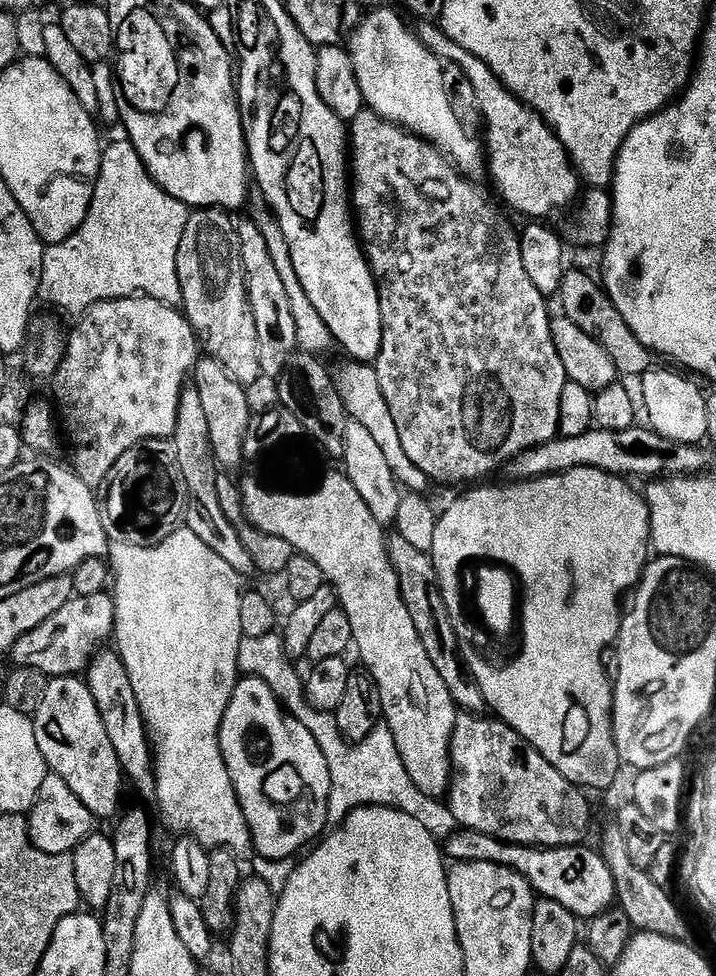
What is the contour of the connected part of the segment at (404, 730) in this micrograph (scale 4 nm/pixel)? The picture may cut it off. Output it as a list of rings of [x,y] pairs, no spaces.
[[[334,470],[331,479],[324,484],[323,491],[311,496],[311,499],[269,495],[252,483],[240,491],[240,498],[244,503],[247,523],[266,534],[274,534],[274,538],[286,538],[286,542],[290,542],[299,555],[314,558],[314,562],[318,562],[318,570],[322,570],[325,581],[336,591],[339,607],[344,609],[346,618],[350,618],[355,651],[360,651],[360,660],[365,664],[361,665],[378,686],[382,720],[388,725],[390,734],[394,734],[394,742],[398,742],[398,754],[402,754],[402,766],[406,766],[406,774],[410,774],[414,786],[418,786],[422,794],[435,800],[444,800],[452,786],[450,742],[458,709],[450,698],[450,690],[446,690],[446,682],[442,682],[434,662],[430,662],[430,654],[426,654],[426,646],[422,646],[418,630],[414,630],[406,602],[402,602],[402,590],[388,553],[385,525],[380,524],[374,514],[370,514],[370,506],[362,502],[362,494],[354,490],[348,477],[340,470]]]

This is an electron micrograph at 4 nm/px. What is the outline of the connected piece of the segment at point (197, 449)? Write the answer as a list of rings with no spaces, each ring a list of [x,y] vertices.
[[[194,386],[185,387],[178,402],[178,418],[176,430],[172,433],[172,445],[178,458],[180,473],[184,479],[184,495],[186,497],[186,527],[198,534],[226,566],[230,566],[236,575],[247,578],[256,572],[256,566],[250,556],[250,550],[242,546],[242,538],[235,524],[231,524],[218,502],[218,465],[212,453],[210,442],[210,425],[206,422],[206,414],[202,407],[202,398],[198,398],[198,390]]]

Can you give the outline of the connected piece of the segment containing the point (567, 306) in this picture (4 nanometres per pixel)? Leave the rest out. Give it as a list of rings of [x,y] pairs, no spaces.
[[[569,267],[560,283],[559,300],[561,306],[564,307],[562,315],[574,322],[579,330],[588,334],[590,338],[594,338],[594,341],[606,350],[610,361],[613,362],[621,377],[636,376],[635,378],[640,378],[645,372],[652,371],[654,353],[646,346],[642,346],[642,342],[638,342],[634,330],[630,330],[630,326],[626,326],[626,318],[622,318],[622,314],[618,314],[614,302],[609,298],[603,283],[597,277],[595,280],[590,273],[579,272],[578,269]]]

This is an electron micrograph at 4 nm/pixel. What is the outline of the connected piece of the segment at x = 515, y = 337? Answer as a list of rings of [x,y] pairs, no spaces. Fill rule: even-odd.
[[[371,110],[359,112],[355,120],[350,124],[350,200],[354,205],[354,216],[358,221],[358,236],[362,241],[365,256],[368,257],[368,265],[372,267],[372,276],[380,286],[380,305],[382,306],[382,350],[374,362],[376,373],[378,374],[378,386],[382,386],[382,398],[386,398],[386,406],[390,406],[390,415],[394,417],[394,426],[398,426],[398,438],[402,442],[406,454],[410,457],[410,462],[422,470],[422,474],[428,476],[429,481],[440,484],[468,484],[480,482],[483,476],[488,476],[491,472],[503,469],[510,463],[515,456],[522,454],[526,450],[536,448],[540,444],[545,444],[555,440],[560,431],[560,407],[562,406],[562,390],[568,385],[566,369],[562,366],[562,361],[558,356],[554,338],[551,336],[551,326],[553,317],[548,316],[549,301],[530,282],[530,274],[526,274],[526,266],[522,266],[522,250],[520,249],[520,238],[517,229],[512,229],[512,224],[488,201],[488,196],[476,185],[469,177],[463,175],[459,168],[444,155],[440,149],[435,148],[420,136],[415,136],[412,132],[407,132],[405,128],[399,128],[397,124],[391,124],[388,120],[383,120],[378,113]]]

